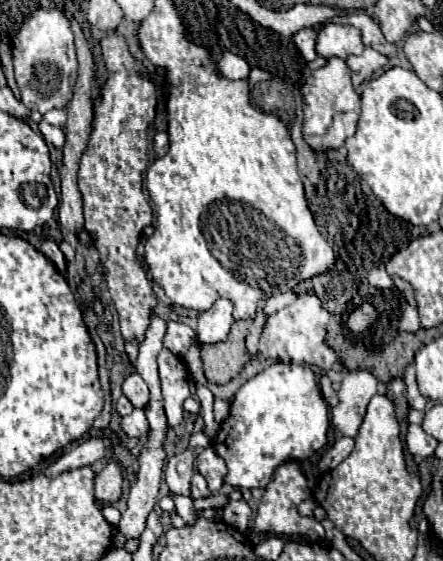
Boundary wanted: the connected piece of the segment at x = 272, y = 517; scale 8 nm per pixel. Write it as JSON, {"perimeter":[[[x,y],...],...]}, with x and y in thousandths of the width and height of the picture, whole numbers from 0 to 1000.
{"perimeter":[[[646,822],[641,829],[632,829],[614,850],[614,857],[596,868],[596,882],[591,893],[582,900],[582,914],[573,922],[573,939],[560,943],[555,950],[619,950],[619,954],[698,954],[700,966],[725,968],[734,963],[734,943],[725,932],[711,923],[682,922],[673,918],[668,904],[686,893],[700,889],[704,879],[695,872],[691,850],[682,847],[677,832],[659,822]]]}

